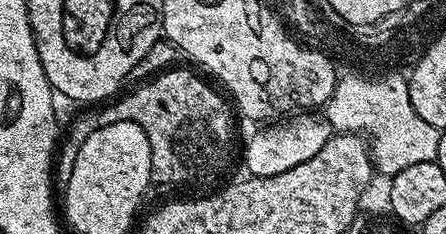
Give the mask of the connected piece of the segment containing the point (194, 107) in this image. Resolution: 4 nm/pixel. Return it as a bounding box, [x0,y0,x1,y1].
[52,67,234,187]

